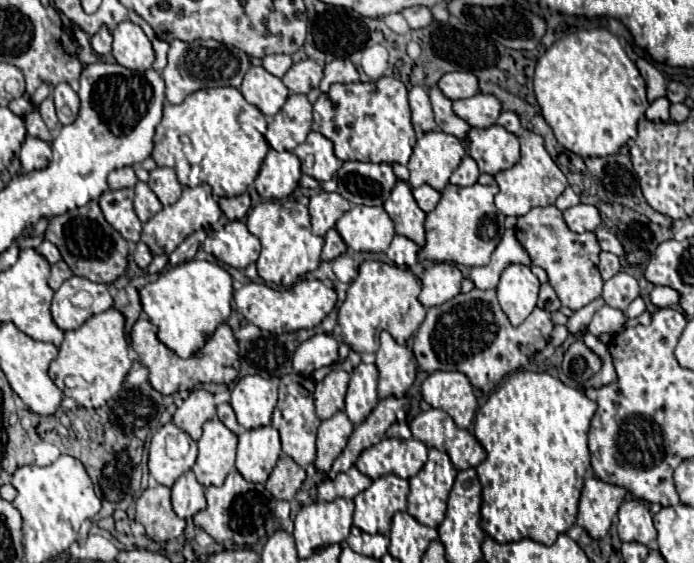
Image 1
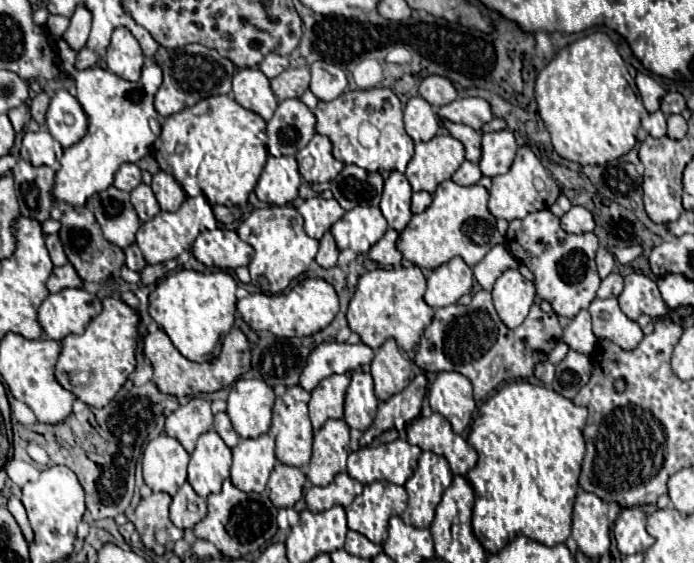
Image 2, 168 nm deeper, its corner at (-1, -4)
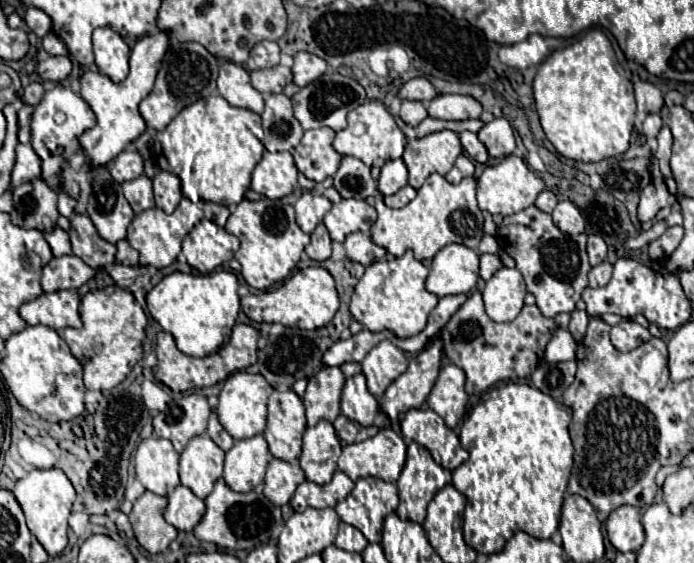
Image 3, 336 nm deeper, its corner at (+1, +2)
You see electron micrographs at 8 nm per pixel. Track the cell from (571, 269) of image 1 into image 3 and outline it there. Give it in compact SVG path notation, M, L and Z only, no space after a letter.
M535 205L521 213L509 215L497 229L497 241L515 259L517 269L523 273L527 291L535 295L537 307L545 317L557 313L571 313L581 299L583 289L589 285L589 257L587 257L587 235L563 235L549 213L539 211Z

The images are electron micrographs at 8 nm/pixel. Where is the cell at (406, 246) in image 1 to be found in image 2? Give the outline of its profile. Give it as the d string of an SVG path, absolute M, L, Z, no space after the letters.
M387 229L383 239L379 239L379 243L375 243L375 247L371 247L371 251L367 253L367 257L371 261L377 261L379 265L383 267L399 267L401 265L401 253L397 251L395 247L395 241L397 241L397 231L395 229Z

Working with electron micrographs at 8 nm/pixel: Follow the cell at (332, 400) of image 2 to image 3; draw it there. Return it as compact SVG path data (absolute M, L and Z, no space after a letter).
M339 367L319 369L307 385L307 425L313 427L319 419L335 421L341 413L341 389L345 375Z

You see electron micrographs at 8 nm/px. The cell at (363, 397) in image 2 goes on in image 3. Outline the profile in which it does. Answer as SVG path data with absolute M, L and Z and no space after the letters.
M353 375L347 379L343 387L343 397L341 397L341 413L349 417L351 421L357 421L365 427L373 425L373 419L379 411L377 399L369 393L365 375Z

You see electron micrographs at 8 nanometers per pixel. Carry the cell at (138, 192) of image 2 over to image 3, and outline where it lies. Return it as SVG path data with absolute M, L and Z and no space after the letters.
M141 175L141 177L133 179L133 181L123 183L123 193L125 193L129 205L133 207L133 211L135 211L137 215L143 213L145 209L155 207L153 189L151 189L151 179L147 179L145 175Z

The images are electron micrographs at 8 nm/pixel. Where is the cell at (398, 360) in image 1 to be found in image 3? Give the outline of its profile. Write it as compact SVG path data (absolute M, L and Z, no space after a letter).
M383 339L367 353L361 367L367 377L367 389L379 399L385 389L407 371L407 357L393 341Z

